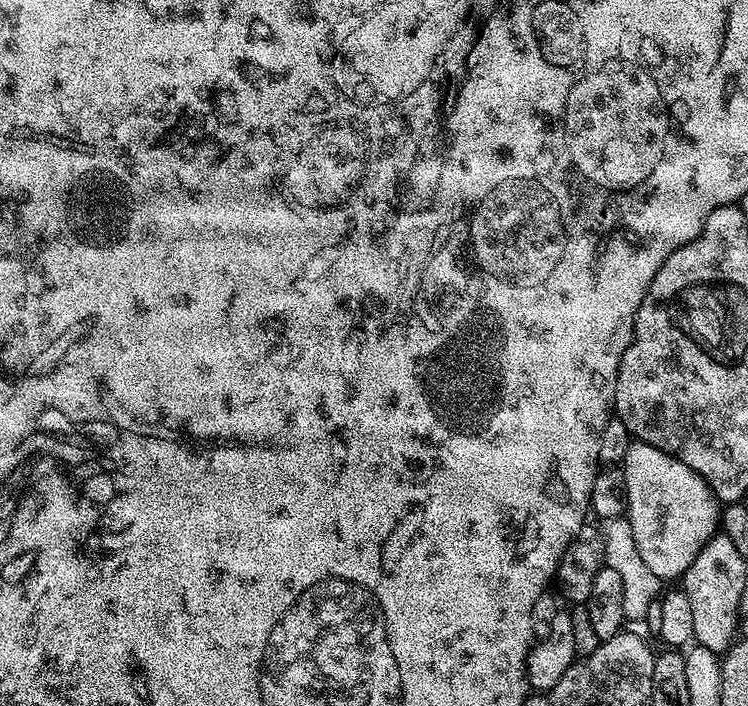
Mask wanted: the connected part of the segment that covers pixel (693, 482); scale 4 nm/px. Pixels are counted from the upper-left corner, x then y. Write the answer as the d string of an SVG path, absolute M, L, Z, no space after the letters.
M632 442L622 463L628 495L627 520L647 569L661 582L683 577L700 547L715 535L721 505L704 480L686 462L649 444Z

